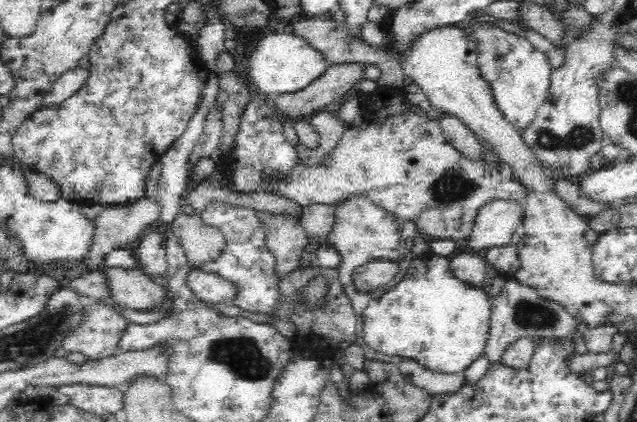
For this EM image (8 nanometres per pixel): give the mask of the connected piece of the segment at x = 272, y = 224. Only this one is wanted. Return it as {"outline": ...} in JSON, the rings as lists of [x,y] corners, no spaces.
{"outline":[[[256,212],[264,245],[274,256],[275,276],[282,280],[294,271],[312,269],[312,263],[302,262],[311,240],[307,237],[298,215]]]}

